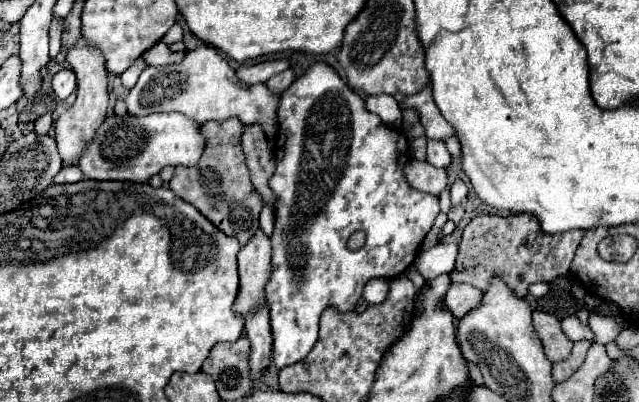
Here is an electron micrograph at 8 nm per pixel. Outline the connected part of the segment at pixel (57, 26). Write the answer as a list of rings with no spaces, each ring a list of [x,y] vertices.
[[[53,19],[49,29],[49,41],[51,41],[51,57],[57,57],[61,49],[61,33],[63,33],[63,19]]]

